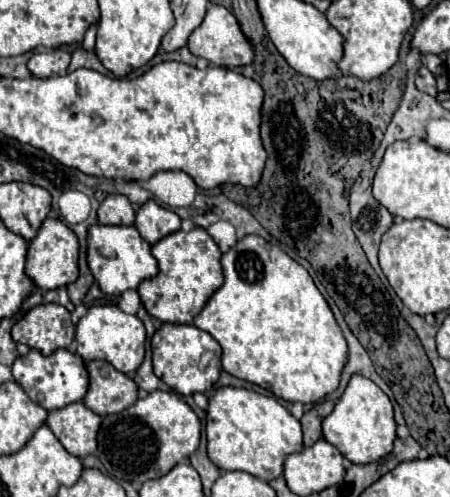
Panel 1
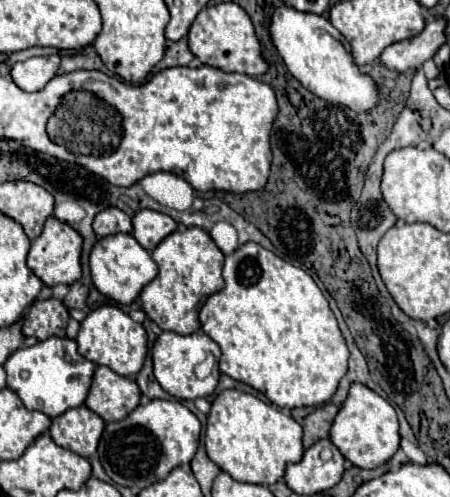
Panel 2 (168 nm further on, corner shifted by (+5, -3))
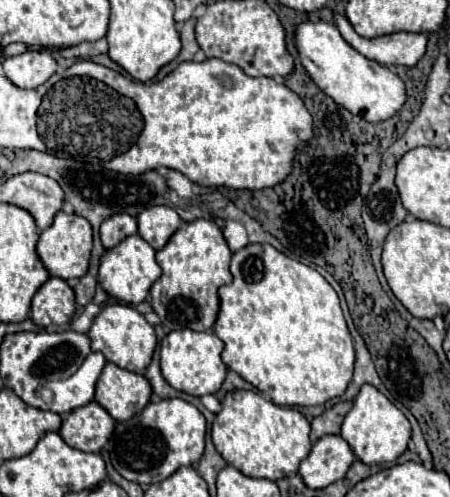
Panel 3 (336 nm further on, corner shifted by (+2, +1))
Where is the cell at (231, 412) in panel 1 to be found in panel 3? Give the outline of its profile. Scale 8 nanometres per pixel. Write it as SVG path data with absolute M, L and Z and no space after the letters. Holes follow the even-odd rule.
M230 391L222 401L222 411L216 415L212 423L212 441L216 449L220 451L220 455L244 475L264 477L270 481L278 481L298 471L300 461L310 453L310 447L312 447L308 435L310 435L310 423L298 409L274 405L272 401L264 399L260 393L254 393L254 391Z

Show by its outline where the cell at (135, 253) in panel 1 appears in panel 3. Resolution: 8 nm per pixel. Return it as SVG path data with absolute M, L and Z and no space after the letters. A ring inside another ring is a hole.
M140 235L126 237L118 247L114 247L114 251L108 251L102 257L100 273L98 273L98 281L100 281L102 289L108 295L112 295L112 297L116 297L120 301L126 301L130 305L138 305L138 303L146 301L152 283L158 281L160 275L162 275L162 269L156 263L154 253L156 251Z

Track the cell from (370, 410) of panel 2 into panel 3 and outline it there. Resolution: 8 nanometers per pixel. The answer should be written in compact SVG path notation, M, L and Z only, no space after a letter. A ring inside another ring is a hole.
M366 385L358 393L358 397L354 399L354 407L346 415L340 435L348 441L354 455L362 463L374 465L374 463L392 463L392 461L396 461L408 447L412 427L410 427L408 419L404 417L404 413L396 405L392 405L376 387Z

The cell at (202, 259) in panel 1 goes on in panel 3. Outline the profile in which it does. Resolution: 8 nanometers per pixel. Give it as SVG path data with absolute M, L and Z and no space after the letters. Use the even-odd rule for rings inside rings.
M196 219L192 223L186 223L170 237L164 249L156 251L156 261L162 267L162 277L150 289L150 305L168 331L212 331L220 309L218 287L232 281L228 269L230 257L232 251L228 249L222 229L210 219Z

